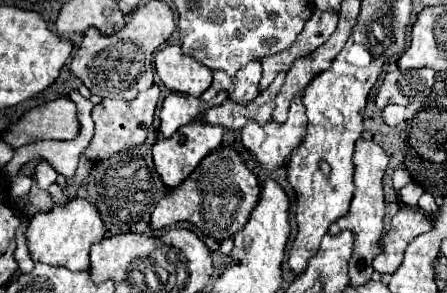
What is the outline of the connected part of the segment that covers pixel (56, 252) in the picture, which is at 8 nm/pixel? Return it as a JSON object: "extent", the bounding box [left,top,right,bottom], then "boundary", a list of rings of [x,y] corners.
{"extent":[28,197,104,271],"boundary":[[[82,197],[68,199],[66,205],[54,205],[48,213],[36,213],[28,223],[28,243],[34,261],[48,265],[64,265],[72,271],[86,271],[90,267],[90,247],[104,239],[104,221],[90,201]]]}

